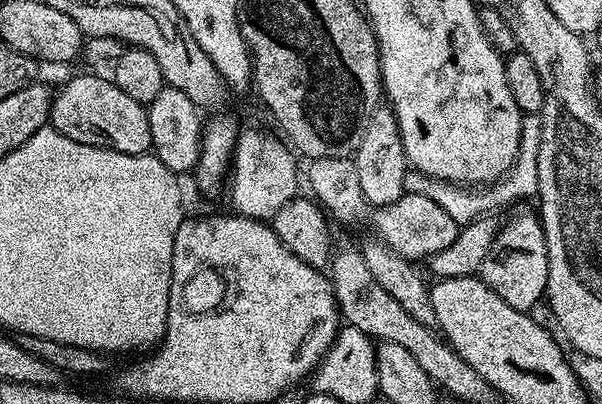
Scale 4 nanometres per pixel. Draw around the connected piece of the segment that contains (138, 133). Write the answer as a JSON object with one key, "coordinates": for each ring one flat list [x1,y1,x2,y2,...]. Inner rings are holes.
{"coordinates":[[90,73,75,75,60,91,54,92,51,101,50,126,65,133,81,145,104,147,117,153,145,155,152,150,148,108,121,93,110,78,102,79]]}

